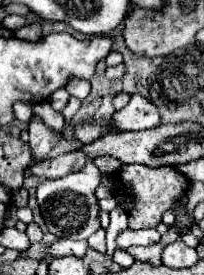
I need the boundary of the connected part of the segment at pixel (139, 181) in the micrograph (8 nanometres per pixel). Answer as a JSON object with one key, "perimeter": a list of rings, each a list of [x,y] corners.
{"perimeter":[[[123,165],[123,169],[117,175],[119,183],[123,187],[131,187],[137,197],[137,207],[129,215],[129,227],[131,229],[147,229],[147,227],[157,227],[161,223],[161,217],[165,211],[169,211],[175,203],[175,199],[183,193],[187,187],[187,177],[179,173],[175,167],[157,167],[149,169],[145,165]]]}

